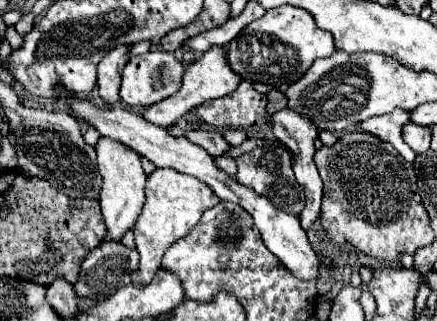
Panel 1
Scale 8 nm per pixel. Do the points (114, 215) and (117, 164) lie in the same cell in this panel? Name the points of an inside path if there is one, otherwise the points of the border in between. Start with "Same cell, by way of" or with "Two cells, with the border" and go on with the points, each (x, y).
Same cell, by way of (118, 189)

